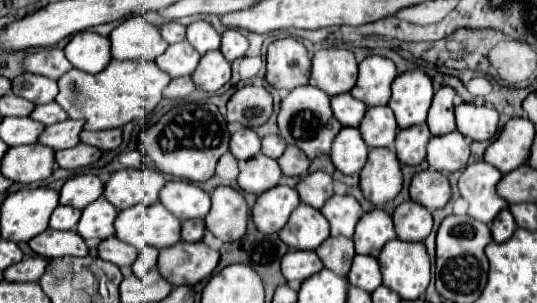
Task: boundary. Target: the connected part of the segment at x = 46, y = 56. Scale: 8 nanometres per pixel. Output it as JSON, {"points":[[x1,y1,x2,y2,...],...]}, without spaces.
{"points":[[57,47,41,49,41,51,37,51,25,59,25,71,45,75,45,77,55,79,55,81,59,77,63,77,63,73,67,73,69,69,73,69,73,65,65,57,65,53]]}

